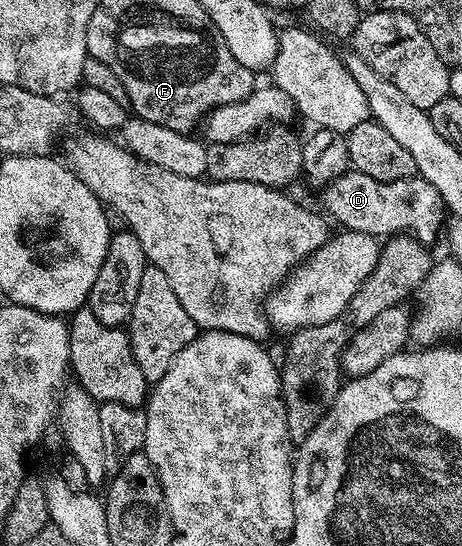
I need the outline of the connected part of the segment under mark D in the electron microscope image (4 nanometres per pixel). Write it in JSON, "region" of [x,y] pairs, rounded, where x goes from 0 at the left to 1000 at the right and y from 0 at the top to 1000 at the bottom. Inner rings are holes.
{"region":[[[755,310],[751,319],[732,322],[723,333],[699,342],[697,355],[703,377],[699,383],[721,401],[727,397],[742,419],[766,425],[816,432],[890,429],[905,443],[935,447],[944,427],[950,421],[955,427],[965,407],[965,379],[948,344],[939,344],[939,337],[907,322],[820,333],[810,330],[810,322],[792,322],[784,315]]]}

